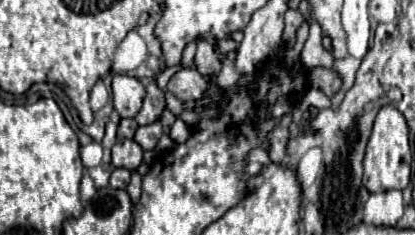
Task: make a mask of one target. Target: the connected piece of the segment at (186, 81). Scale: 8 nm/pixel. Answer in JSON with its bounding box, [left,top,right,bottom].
[167,66,209,102]

